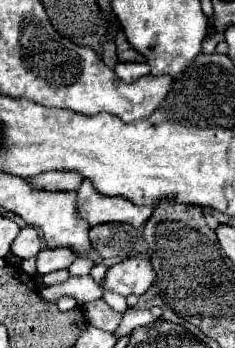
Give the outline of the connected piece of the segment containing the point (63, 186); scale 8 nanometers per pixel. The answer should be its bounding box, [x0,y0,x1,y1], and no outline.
[30,172,82,192]

